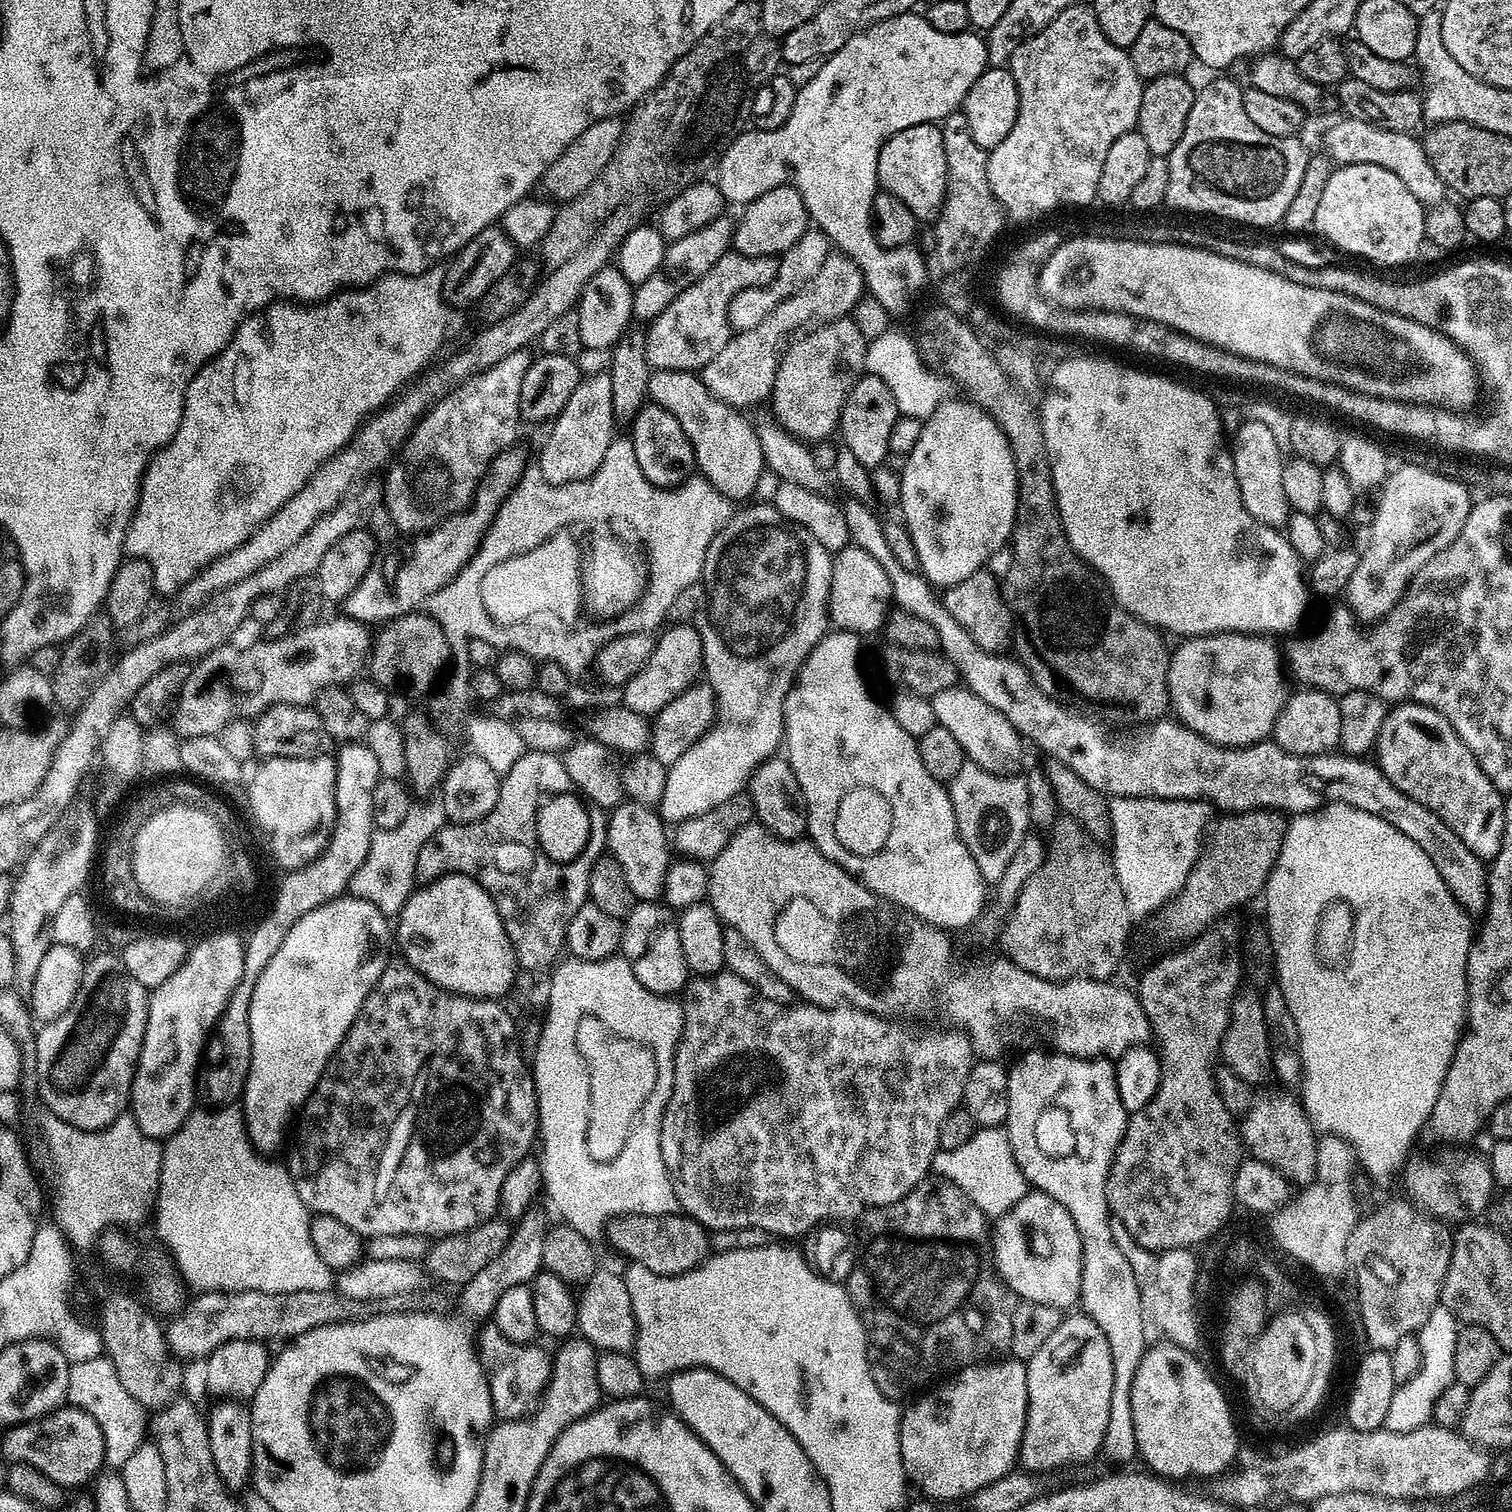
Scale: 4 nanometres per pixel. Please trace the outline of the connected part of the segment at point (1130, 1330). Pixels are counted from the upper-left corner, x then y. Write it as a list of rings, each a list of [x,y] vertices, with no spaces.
[[[1028,1050],[1021,1056],[1024,1057],[1016,1065],[1008,1068],[1008,1141],[1029,1185],[1066,1206],[1070,1218],[1074,1218],[1074,1226],[1078,1226],[1078,1238],[1082,1238],[1082,1290],[1078,1304],[1084,1307],[1081,1308],[1083,1315],[1098,1322],[1098,1330],[1106,1334],[1106,1342],[1110,1342],[1110,1354],[1114,1358],[1114,1394],[1110,1394],[1110,1422],[1106,1422],[1102,1452],[1114,1463],[1120,1464],[1116,1466],[1128,1466],[1138,1456],[1134,1414],[1130,1411],[1130,1386],[1134,1382],[1134,1374],[1138,1374],[1138,1362],[1142,1362],[1146,1351],[1140,1301],[1142,1284],[1134,1276],[1110,1232],[1113,1215],[1106,1202],[1106,1182],[1130,1114],[1122,1106],[1122,1098],[1118,1098],[1116,1066],[1111,1059],[1082,1060],[1079,1056],[1062,1056],[1052,1050]]]

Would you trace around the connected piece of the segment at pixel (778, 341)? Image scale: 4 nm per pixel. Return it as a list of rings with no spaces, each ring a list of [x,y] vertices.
[[[833,251],[822,262],[822,270],[802,286],[802,290],[795,292],[790,298],[783,300],[754,330],[735,333],[728,339],[722,351],[714,354],[706,366],[699,369],[700,381],[722,402],[732,408],[748,410],[751,404],[760,404],[769,399],[774,386],[774,378],[778,374],[780,357],[789,343],[806,332],[813,332],[823,324],[835,320],[843,320],[851,313],[853,306],[865,295],[866,289],[862,274],[852,264],[849,256]]]

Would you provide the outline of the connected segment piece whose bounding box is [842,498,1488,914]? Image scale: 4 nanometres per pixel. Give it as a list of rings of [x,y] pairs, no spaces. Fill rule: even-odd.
[[[851,498],[845,501],[842,507],[851,543],[857,548],[866,550],[866,554],[871,554],[878,561],[878,566],[886,570],[893,605],[901,612],[914,614],[914,618],[922,618],[922,622],[928,623],[933,628],[934,634],[938,634],[939,651],[943,652],[950,662],[954,662],[956,675],[962,681],[963,687],[978,694],[978,698],[982,698],[984,702],[990,702],[990,706],[994,706],[998,714],[1008,719],[1010,726],[1014,726],[1014,730],[1021,738],[1027,743],[1029,740],[1034,747],[1041,748],[1046,754],[1045,757],[1057,760],[1068,766],[1070,770],[1074,770],[1087,785],[1103,792],[1108,798],[1125,796],[1147,800],[1200,800],[1213,809],[1221,808],[1219,811],[1224,814],[1249,812],[1255,808],[1270,808],[1281,814],[1299,814],[1315,812],[1325,804],[1354,806],[1358,810],[1366,810],[1366,814],[1374,814],[1390,822],[1394,830],[1402,830],[1402,834],[1406,834],[1410,842],[1415,842],[1421,850],[1426,850],[1426,858],[1430,858],[1438,874],[1442,874],[1442,882],[1446,882],[1446,890],[1450,890],[1454,902],[1458,902],[1458,906],[1462,906],[1465,912],[1480,914],[1487,908],[1488,868],[1485,861],[1470,854],[1462,838],[1458,838],[1458,834],[1454,834],[1454,830],[1450,830],[1450,826],[1446,826],[1446,822],[1442,822],[1442,818],[1438,818],[1434,810],[1402,794],[1371,759],[1347,754],[1299,756],[1282,750],[1274,742],[1251,744],[1245,748],[1223,748],[1203,740],[1201,736],[1194,734],[1184,724],[1172,718],[1153,720],[1151,724],[1141,724],[1135,730],[1107,732],[1103,728],[1105,725],[1099,719],[1057,700],[1055,696],[1046,695],[1030,678],[1030,674],[1020,665],[1019,660],[1008,654],[982,650],[978,642],[974,642],[974,638],[970,638],[970,634],[962,630],[961,624],[954,619],[954,614],[946,610],[943,599],[938,595],[937,589],[929,584],[928,579],[917,570],[906,570],[906,566],[902,566],[898,558],[894,558],[890,546],[886,543],[884,524],[876,517],[875,510],[871,508],[873,505]]]

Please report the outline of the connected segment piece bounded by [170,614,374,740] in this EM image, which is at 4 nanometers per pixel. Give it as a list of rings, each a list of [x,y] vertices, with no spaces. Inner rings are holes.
[[[337,614],[333,620],[321,618],[315,624],[298,628],[289,636],[277,640],[265,639],[264,644],[252,644],[249,648],[235,648],[229,642],[212,650],[192,664],[188,677],[170,713],[171,731],[177,737],[189,740],[203,736],[219,736],[222,726],[235,720],[255,718],[275,704],[311,705],[323,688],[339,688],[357,679],[365,671],[372,655],[373,633],[369,625]]]

